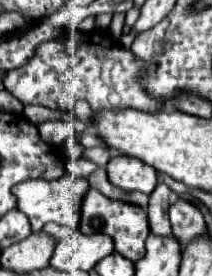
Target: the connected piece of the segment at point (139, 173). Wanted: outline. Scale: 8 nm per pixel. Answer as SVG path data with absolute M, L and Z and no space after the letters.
M113 156L105 166L109 182L121 190L139 190L143 194L151 194L157 186L157 172L155 168L143 164L143 160L127 158L127 156Z

